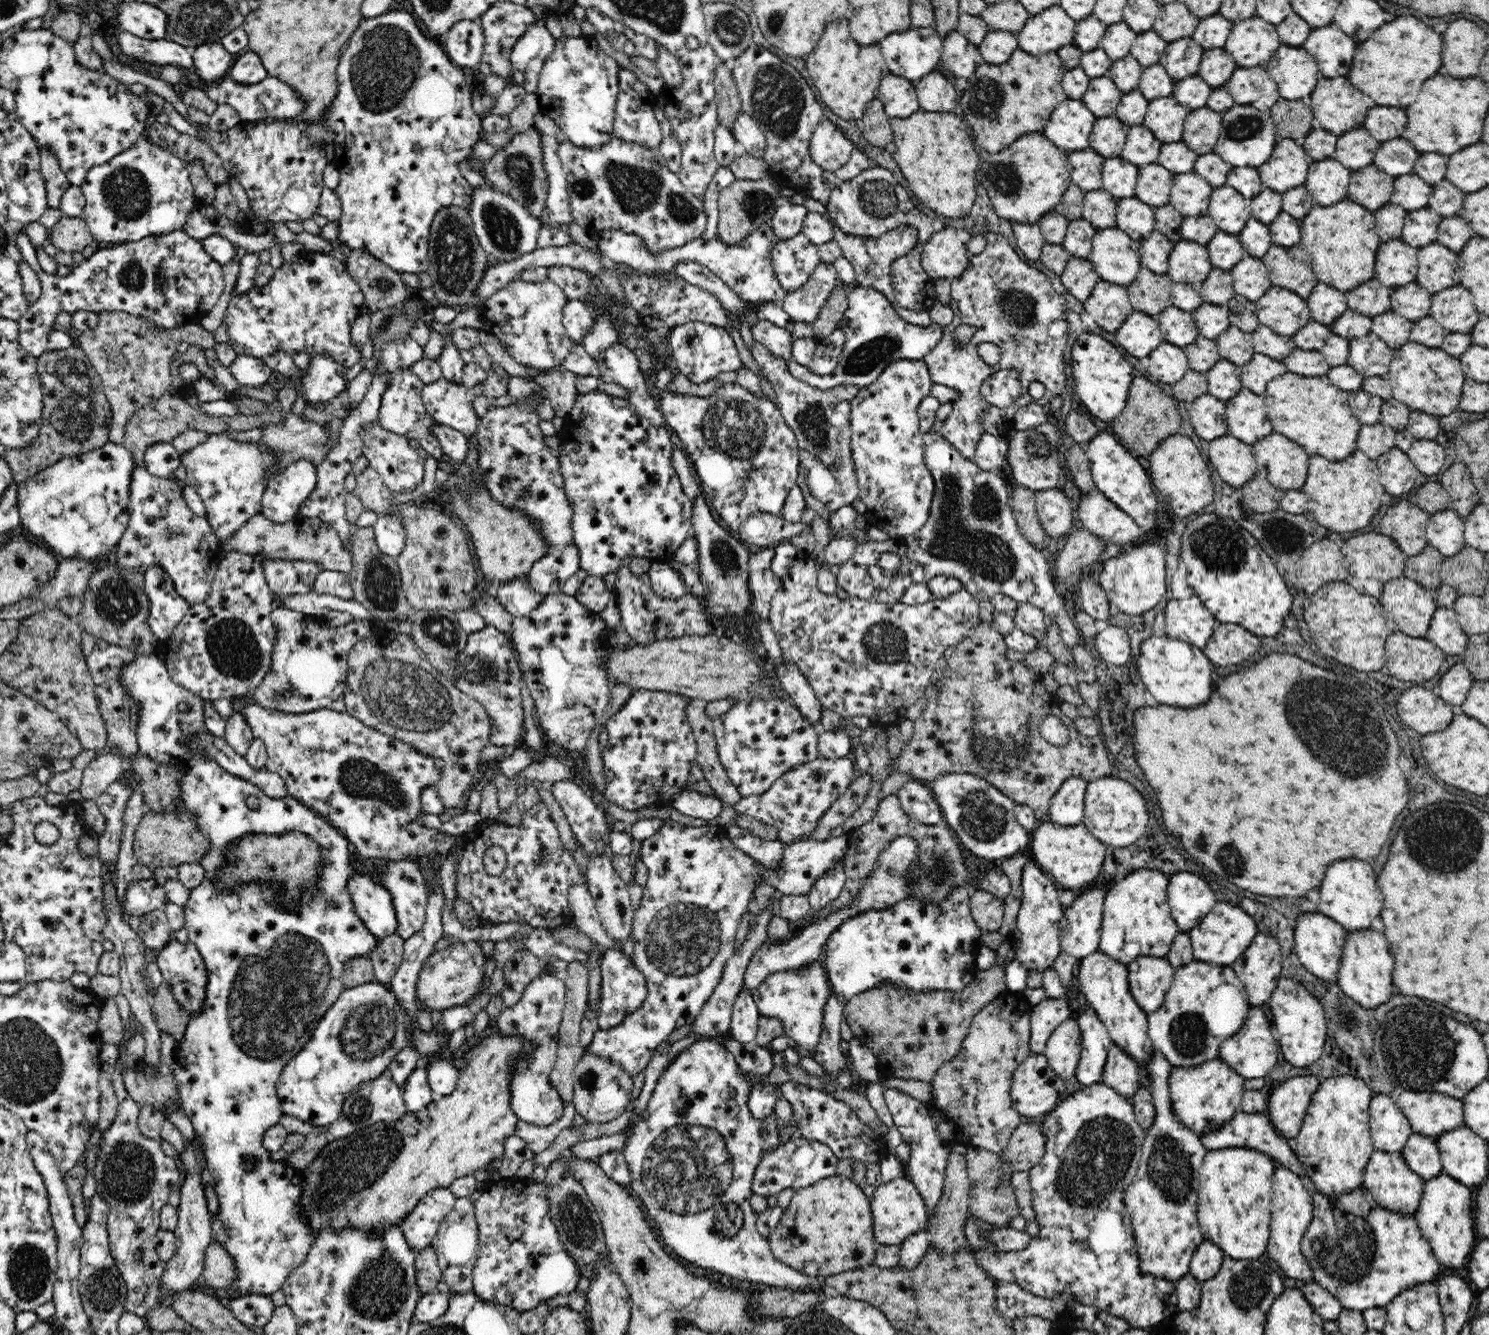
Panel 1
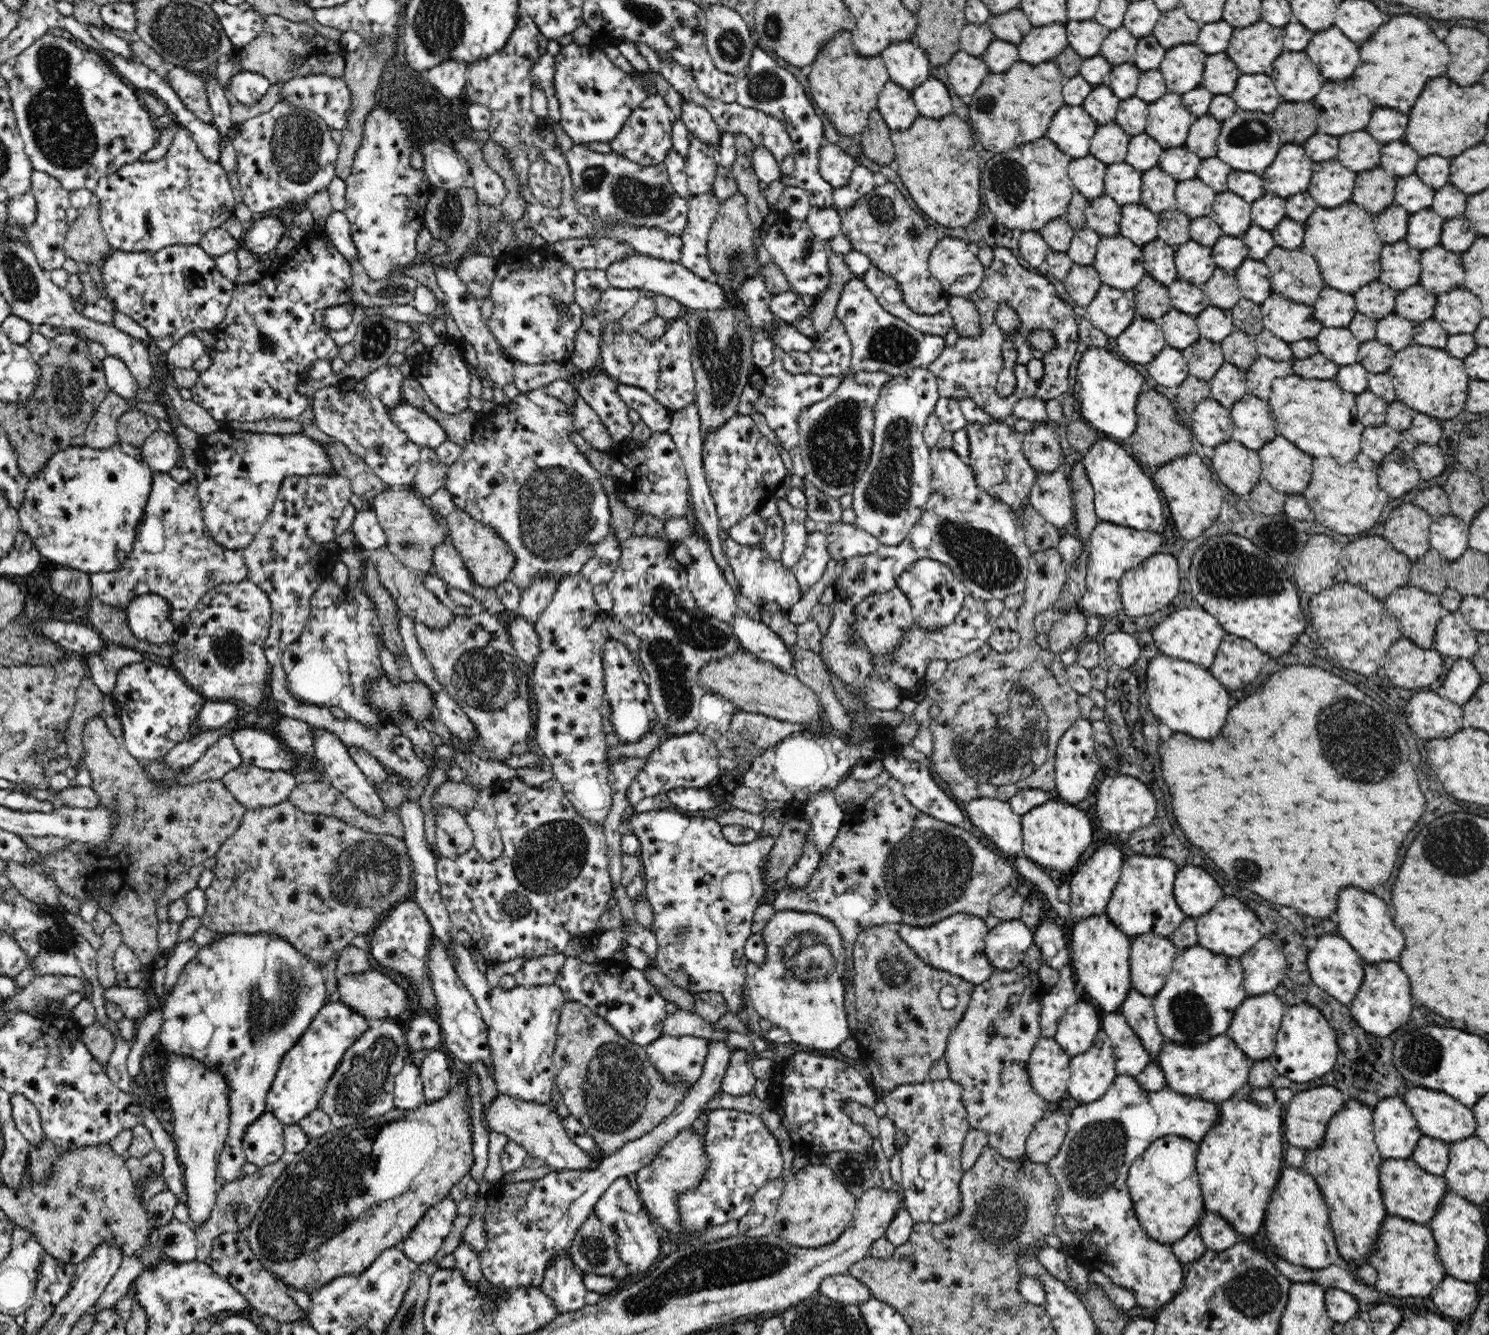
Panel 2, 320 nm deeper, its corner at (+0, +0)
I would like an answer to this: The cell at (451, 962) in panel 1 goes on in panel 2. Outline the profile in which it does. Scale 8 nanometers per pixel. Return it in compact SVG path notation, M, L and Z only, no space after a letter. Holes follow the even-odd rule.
M375 969L364 973L338 976L335 994L339 997L338 1000L369 1021L394 1019L409 1008L408 1004L412 1004L408 1002L408 996L404 994L402 987Z

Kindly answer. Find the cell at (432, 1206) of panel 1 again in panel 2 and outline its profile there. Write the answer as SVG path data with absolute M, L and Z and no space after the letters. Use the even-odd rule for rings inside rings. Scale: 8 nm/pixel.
M449 1197L426 1212L401 1245L402 1252L414 1267L430 1263L450 1234L457 1216L456 1203Z

